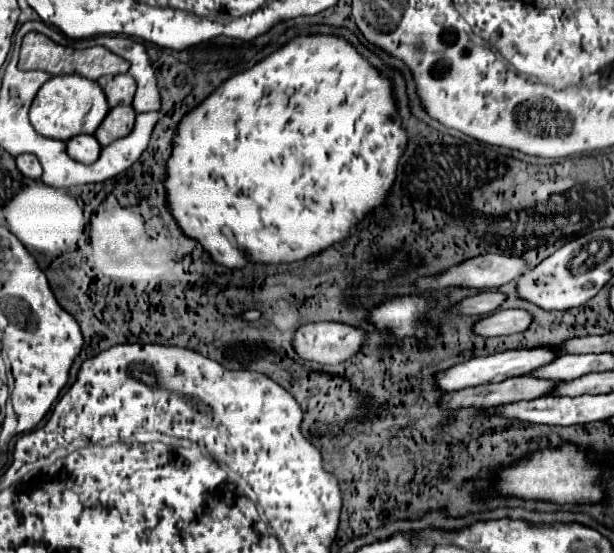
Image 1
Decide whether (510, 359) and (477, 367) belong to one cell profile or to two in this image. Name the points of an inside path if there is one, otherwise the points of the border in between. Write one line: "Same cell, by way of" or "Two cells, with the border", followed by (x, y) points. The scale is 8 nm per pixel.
Same cell, by way of (493, 362)

